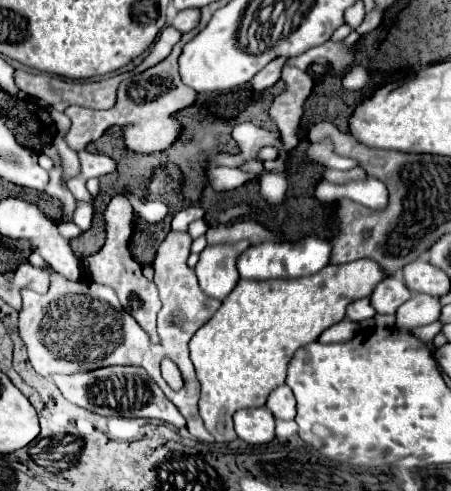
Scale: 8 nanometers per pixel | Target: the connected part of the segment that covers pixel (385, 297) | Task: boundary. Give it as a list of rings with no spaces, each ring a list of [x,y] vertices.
[[[383,278],[371,292],[369,300],[377,314],[395,314],[397,308],[411,298],[409,288],[403,284],[401,278]]]

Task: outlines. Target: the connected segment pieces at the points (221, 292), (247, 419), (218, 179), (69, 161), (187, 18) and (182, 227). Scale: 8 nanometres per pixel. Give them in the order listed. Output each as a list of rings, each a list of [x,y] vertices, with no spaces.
[[[243,240],[239,244],[207,246],[201,252],[195,274],[199,278],[199,286],[207,296],[223,300],[237,286],[239,272],[235,260],[237,254],[243,252],[247,246],[249,246],[247,240]]]
[[[265,406],[239,410],[233,420],[237,436],[247,444],[267,444],[275,436],[275,416]]]
[[[217,166],[209,170],[209,184],[213,190],[223,192],[223,190],[233,190],[241,184],[245,184],[247,180],[260,179],[266,172],[264,169],[259,174],[249,174],[249,172],[241,172],[237,168],[227,168],[227,166]]]
[[[63,138],[55,140],[55,146],[59,148],[61,160],[63,160],[63,170],[65,170],[65,180],[69,180],[71,176],[75,176],[79,172],[79,156],[75,150],[71,150],[67,146],[67,142]]]
[[[191,8],[191,10],[181,10],[181,12],[177,12],[171,20],[169,20],[169,26],[173,26],[173,28],[177,28],[181,34],[185,34],[185,32],[189,32],[189,30],[193,30],[197,24],[199,24],[199,10],[195,10],[195,8]]]
[[[191,206],[191,208],[187,208],[187,210],[181,210],[181,212],[177,212],[177,214],[173,216],[173,220],[171,220],[171,230],[173,230],[173,232],[187,232],[189,224],[195,222],[195,220],[199,220],[199,218],[203,218],[203,210],[201,210],[201,208]]]

